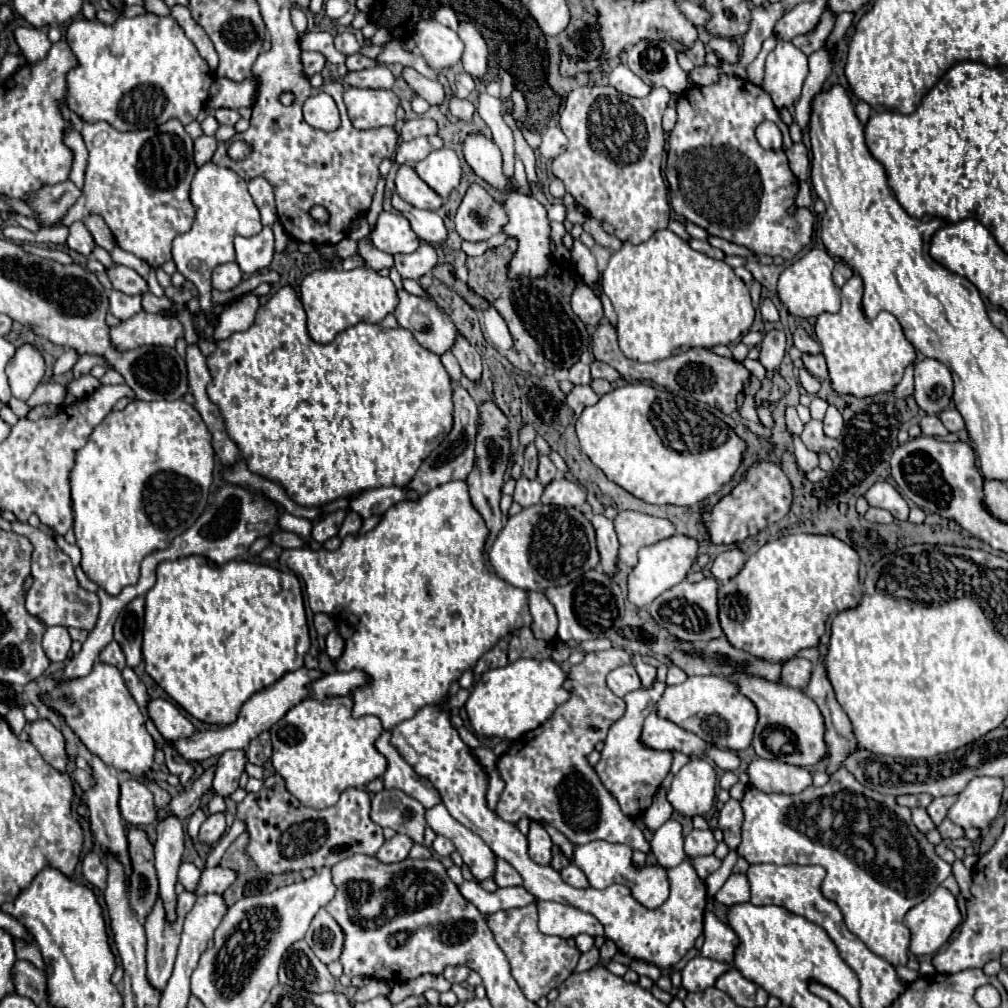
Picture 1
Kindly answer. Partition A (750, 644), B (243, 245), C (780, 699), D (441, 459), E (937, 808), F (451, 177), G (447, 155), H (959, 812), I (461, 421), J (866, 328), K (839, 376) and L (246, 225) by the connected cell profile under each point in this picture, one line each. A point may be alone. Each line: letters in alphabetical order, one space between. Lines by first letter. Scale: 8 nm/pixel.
A
B
C
D I
E
F G
H
J K
L

